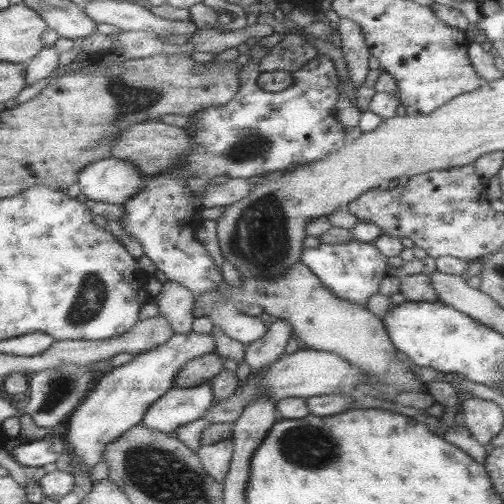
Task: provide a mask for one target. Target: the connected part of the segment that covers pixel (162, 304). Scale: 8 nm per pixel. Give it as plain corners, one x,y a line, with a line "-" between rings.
168,281
156,296
152,296
151,301
155,301
159,315
168,321
176,334
186,334
192,331
196,299
195,294
184,285

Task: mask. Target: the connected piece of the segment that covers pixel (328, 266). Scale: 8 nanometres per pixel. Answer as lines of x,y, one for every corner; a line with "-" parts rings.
350,241
346,244
320,244
318,247
306,247
301,261
318,276
322,284
338,298
360,304
367,308
368,299
379,293
380,283
387,276
387,256
384,256
374,243

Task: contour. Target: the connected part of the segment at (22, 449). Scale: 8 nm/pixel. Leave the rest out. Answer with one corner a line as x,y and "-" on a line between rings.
50,435
32,442
24,443
9,450
10,456
21,464
24,468
37,469
40,466
52,468
55,460
65,449
65,442
60,439
60,435

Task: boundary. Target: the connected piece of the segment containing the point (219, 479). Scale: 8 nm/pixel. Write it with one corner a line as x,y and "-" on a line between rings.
231,438
220,443
201,446
196,453
206,474
214,482
223,484
233,453

